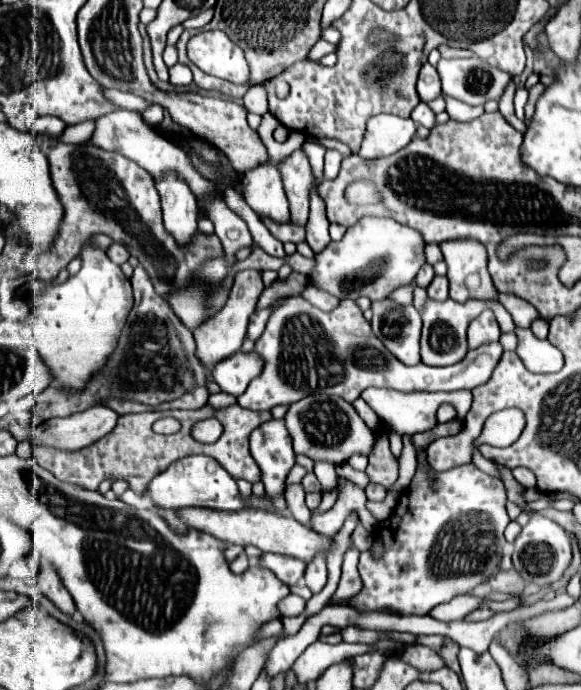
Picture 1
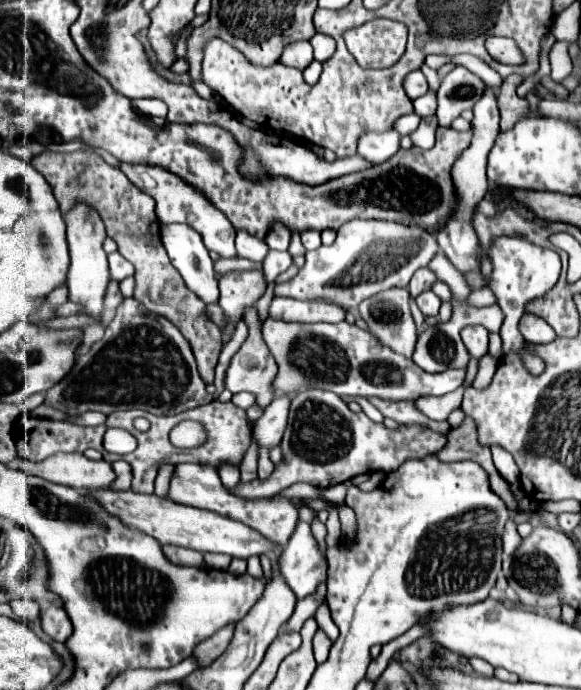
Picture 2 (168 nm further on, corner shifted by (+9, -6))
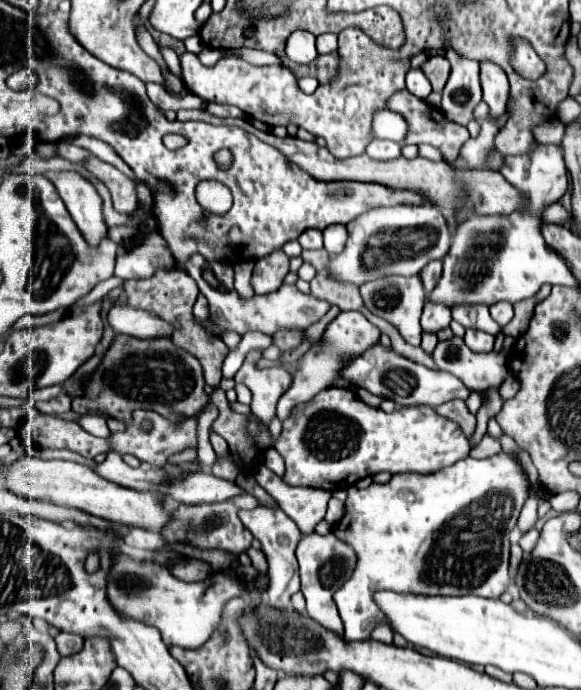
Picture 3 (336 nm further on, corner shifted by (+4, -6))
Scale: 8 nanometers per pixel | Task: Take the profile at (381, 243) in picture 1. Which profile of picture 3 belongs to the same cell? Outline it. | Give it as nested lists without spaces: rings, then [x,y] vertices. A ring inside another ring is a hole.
[[[435,204],[375,208],[355,218],[355,222],[349,222],[347,228],[347,246],[341,254],[331,256],[329,270],[337,280],[353,282],[357,286],[385,274],[419,274],[421,268],[431,260],[441,260],[451,244],[449,226]]]

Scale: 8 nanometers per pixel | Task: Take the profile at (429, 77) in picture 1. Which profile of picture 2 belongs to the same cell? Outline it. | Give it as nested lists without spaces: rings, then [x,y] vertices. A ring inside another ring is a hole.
[[[420,70],[416,72],[410,72],[404,80],[404,88],[406,88],[406,94],[410,100],[416,100],[418,96],[424,96],[428,92],[428,84],[426,84],[426,78]]]

